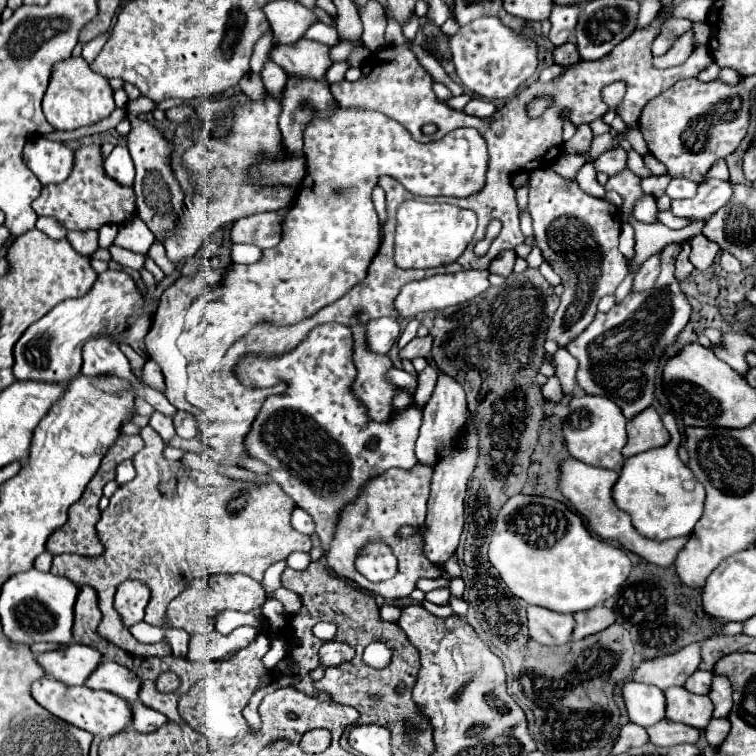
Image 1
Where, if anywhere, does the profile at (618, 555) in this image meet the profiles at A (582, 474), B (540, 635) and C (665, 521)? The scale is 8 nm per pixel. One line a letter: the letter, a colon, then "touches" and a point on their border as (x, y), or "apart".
A: touches (602, 538)
B: touches (550, 609)
C: apart

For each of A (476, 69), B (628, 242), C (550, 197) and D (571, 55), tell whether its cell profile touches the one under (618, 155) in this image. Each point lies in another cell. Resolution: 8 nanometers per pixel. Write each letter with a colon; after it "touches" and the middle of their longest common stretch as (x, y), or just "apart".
A: apart
B: apart
C: apart
D: apart

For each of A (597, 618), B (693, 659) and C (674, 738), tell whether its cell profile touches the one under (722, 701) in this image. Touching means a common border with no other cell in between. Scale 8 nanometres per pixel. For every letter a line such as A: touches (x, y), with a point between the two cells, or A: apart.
A: apart
B: apart
C: apart

